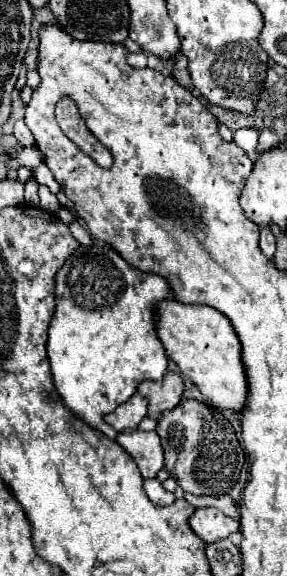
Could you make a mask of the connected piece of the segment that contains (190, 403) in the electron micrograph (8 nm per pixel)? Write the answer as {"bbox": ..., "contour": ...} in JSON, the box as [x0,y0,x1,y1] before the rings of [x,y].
{"bbox":[157,400,245,496],"contour":[[[181,400],[173,410],[163,412],[157,434],[165,450],[165,470],[185,492],[219,496],[229,494],[237,484],[245,456],[231,422],[221,410],[199,400]]]}

